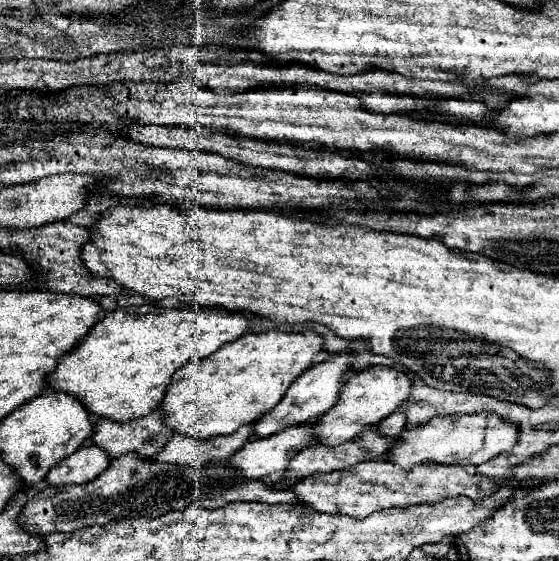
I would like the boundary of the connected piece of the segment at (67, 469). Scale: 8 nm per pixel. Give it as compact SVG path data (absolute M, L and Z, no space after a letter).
M84 444L74 454L58 462L46 476L50 486L64 486L64 484L84 484L100 476L110 464L108 452L100 450L96 444Z

